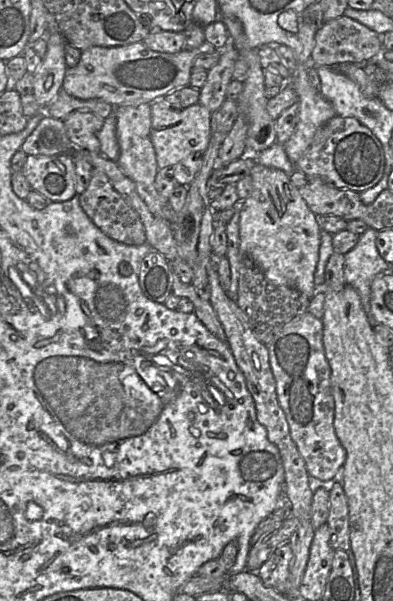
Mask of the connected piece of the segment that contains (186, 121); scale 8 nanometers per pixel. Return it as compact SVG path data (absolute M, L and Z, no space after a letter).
M154 100L151 107L150 138L159 170L172 175L178 184L189 186L200 170L211 137L211 114L199 103L184 109L173 109L164 100Z

